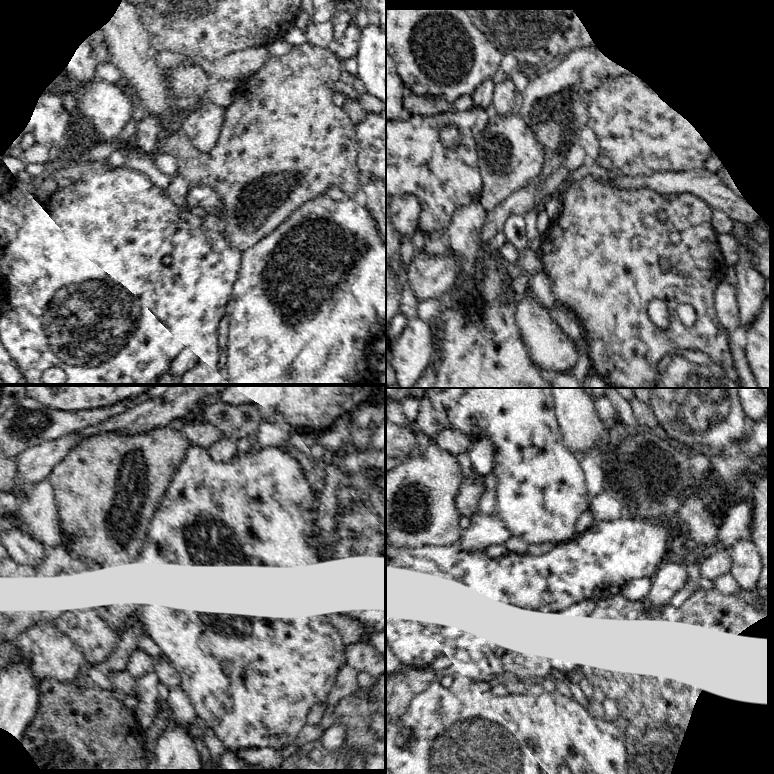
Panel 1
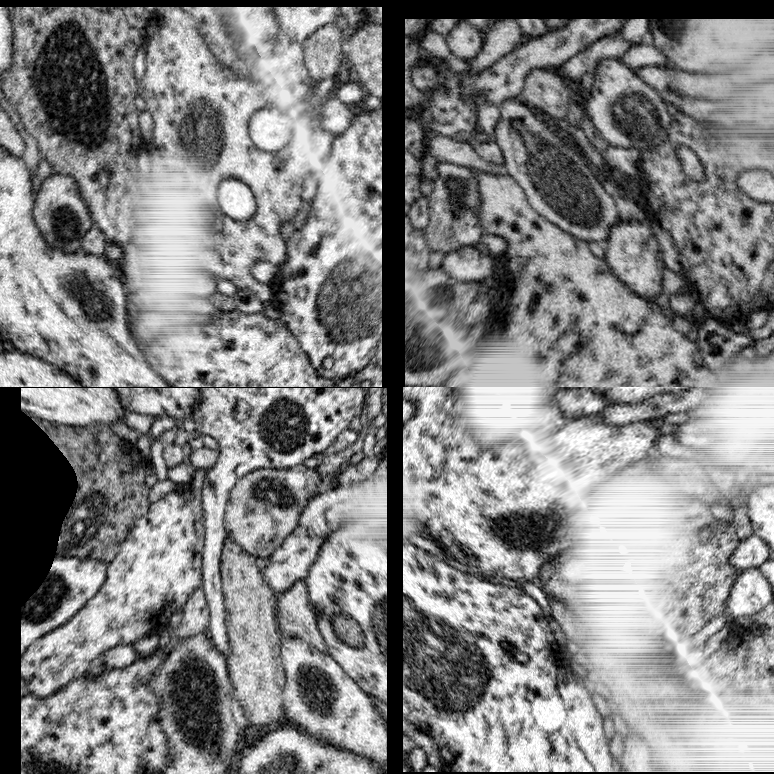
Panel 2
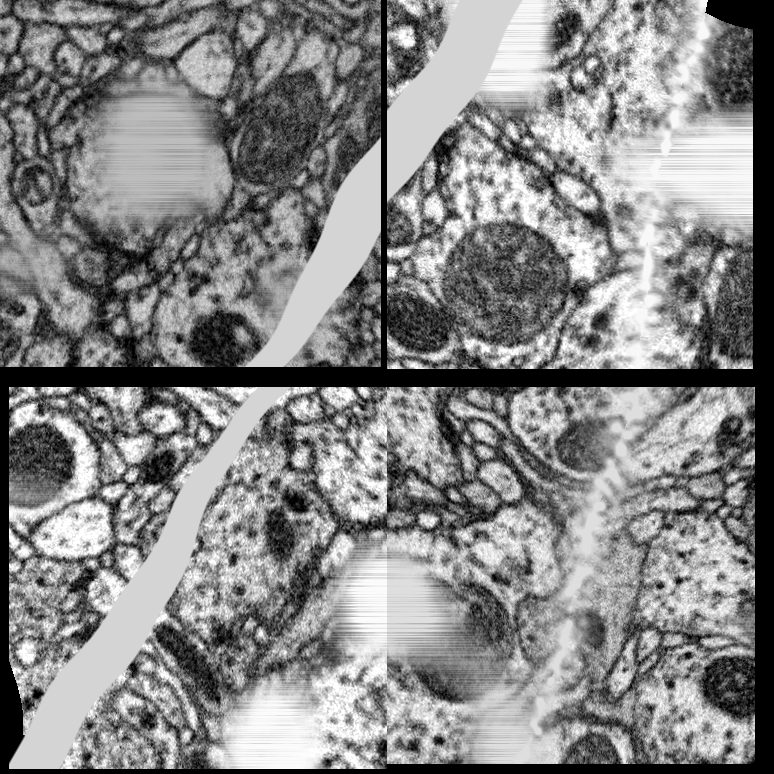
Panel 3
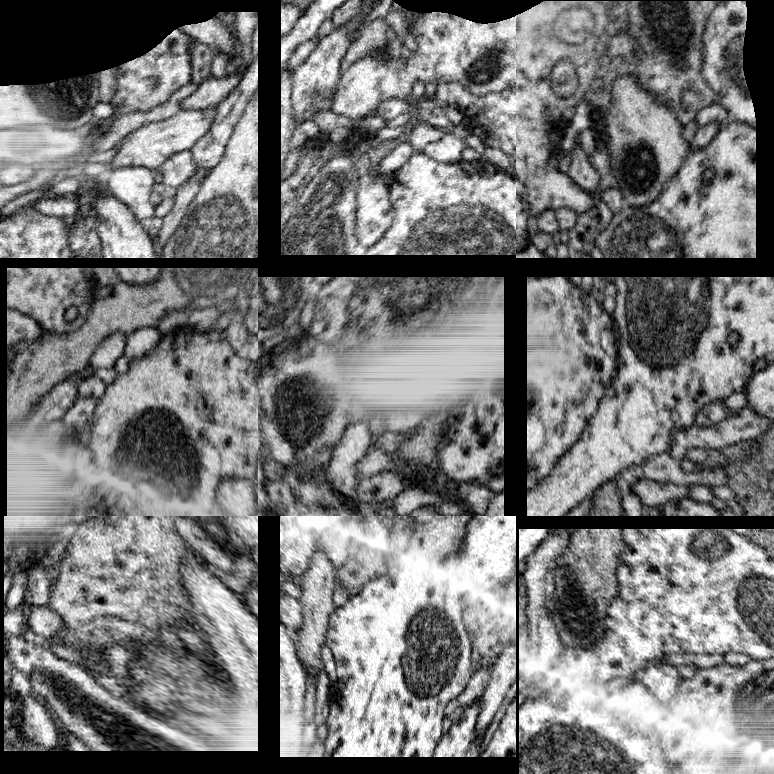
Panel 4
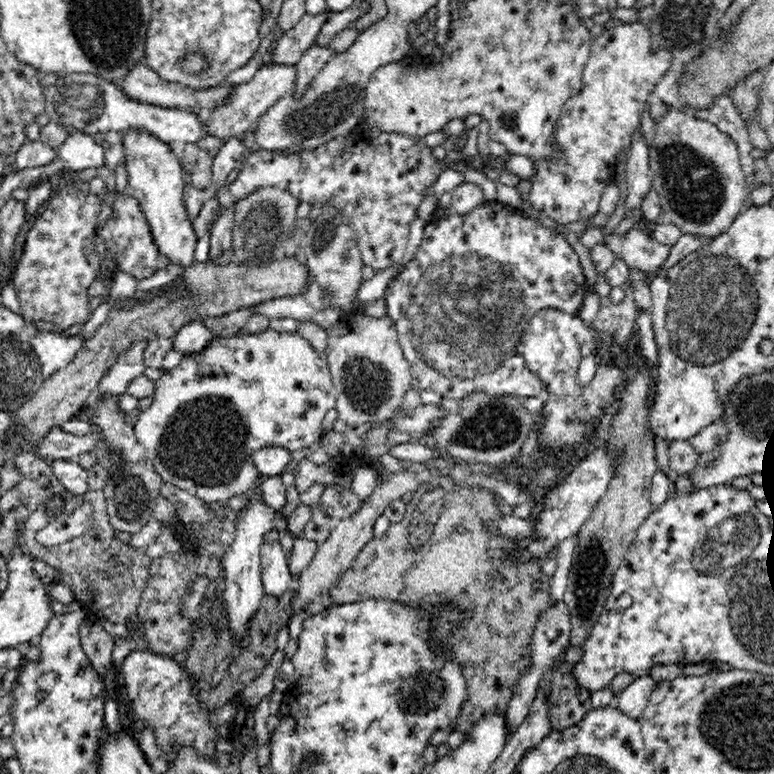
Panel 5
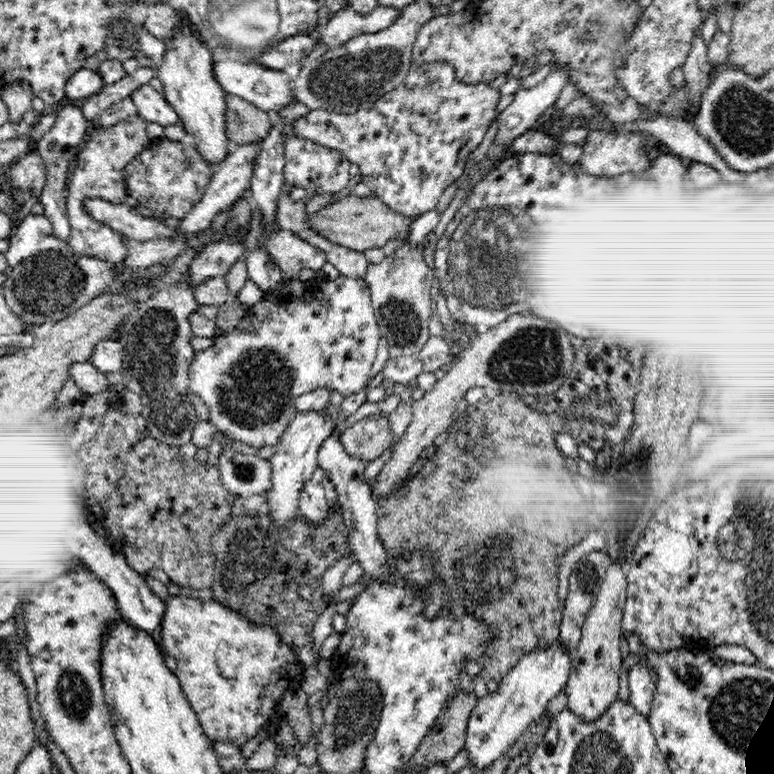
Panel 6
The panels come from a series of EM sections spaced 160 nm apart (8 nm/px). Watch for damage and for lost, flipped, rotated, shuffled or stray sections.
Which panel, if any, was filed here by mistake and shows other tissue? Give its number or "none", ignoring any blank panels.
none

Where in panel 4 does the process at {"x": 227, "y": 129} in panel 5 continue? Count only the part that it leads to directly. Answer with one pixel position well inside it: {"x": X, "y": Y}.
{"x": 151, "y": 144}

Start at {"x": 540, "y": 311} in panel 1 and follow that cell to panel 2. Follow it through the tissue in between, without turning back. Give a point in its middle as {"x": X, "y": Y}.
{"x": 635, "y": 259}

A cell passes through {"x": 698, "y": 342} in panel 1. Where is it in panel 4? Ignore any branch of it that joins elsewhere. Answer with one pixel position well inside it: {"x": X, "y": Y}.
{"x": 27, "y": 252}

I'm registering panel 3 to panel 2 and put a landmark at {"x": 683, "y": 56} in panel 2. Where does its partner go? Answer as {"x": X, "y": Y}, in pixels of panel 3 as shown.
{"x": 146, "y": 7}

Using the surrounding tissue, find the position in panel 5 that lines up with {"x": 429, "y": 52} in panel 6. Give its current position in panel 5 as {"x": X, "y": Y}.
{"x": 386, "y": 92}

